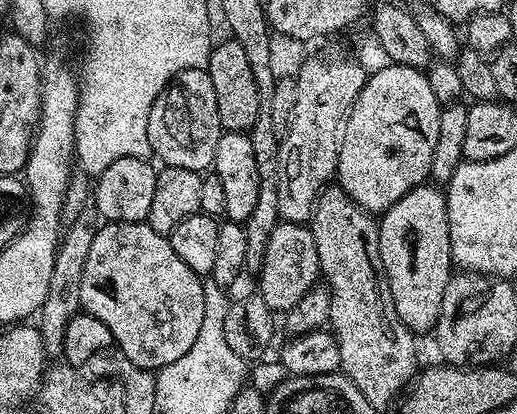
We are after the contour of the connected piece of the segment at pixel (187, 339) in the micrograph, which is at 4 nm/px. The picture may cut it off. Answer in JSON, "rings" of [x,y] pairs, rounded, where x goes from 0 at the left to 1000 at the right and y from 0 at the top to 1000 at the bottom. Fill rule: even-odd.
{"rings":[[[207,536],[186,558],[180,597],[164,633],[164,662],[157,662],[159,751],[180,768],[195,768],[195,778],[211,787],[221,838],[250,865],[250,874],[267,889],[306,894],[362,855],[379,824],[397,746],[393,684],[387,659],[366,652],[366,643],[342,623],[342,604],[335,604],[329,577],[317,563],[296,556],[280,536]]]}

